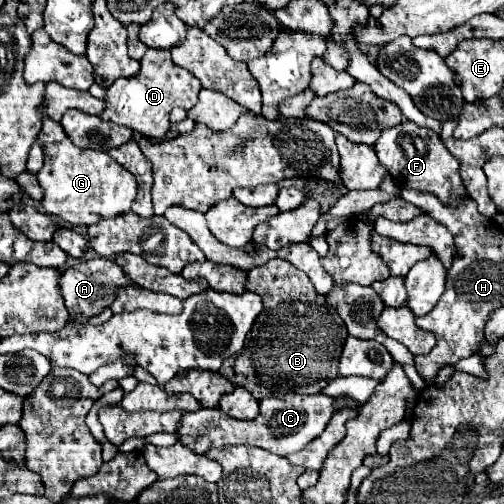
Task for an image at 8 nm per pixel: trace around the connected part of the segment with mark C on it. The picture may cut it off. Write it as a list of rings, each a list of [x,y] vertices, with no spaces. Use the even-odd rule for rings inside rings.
[[[319,392],[319,394],[271,394],[263,398],[263,408],[259,418],[255,420],[237,420],[225,414],[221,408],[205,408],[199,412],[183,414],[183,426],[179,426],[177,434],[181,442],[187,442],[191,450],[197,454],[205,454],[209,448],[219,448],[225,444],[249,444],[269,450],[279,456],[287,456],[303,450],[313,438],[317,438],[327,422],[335,414],[335,398]]]

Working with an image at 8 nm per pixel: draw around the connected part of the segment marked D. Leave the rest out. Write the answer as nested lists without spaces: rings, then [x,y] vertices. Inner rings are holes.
[[[149,48],[141,60],[141,70],[137,72],[137,76],[119,80],[107,88],[105,110],[101,118],[127,126],[143,136],[161,140],[169,130],[169,112],[175,106],[183,106],[185,110],[195,106],[199,90],[201,90],[201,82],[189,70],[175,66],[169,50]]]

